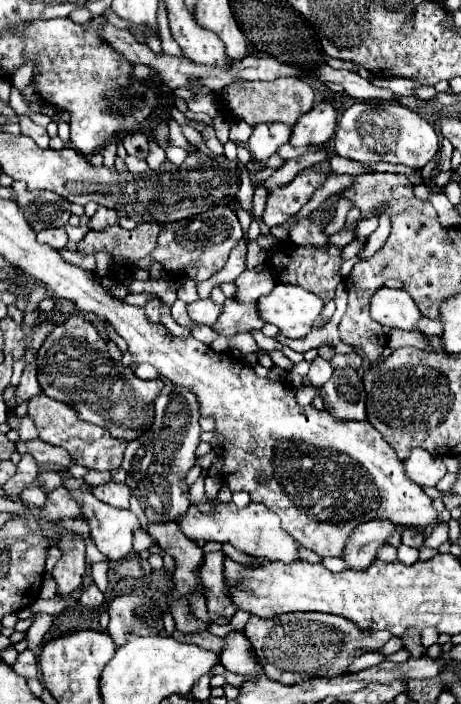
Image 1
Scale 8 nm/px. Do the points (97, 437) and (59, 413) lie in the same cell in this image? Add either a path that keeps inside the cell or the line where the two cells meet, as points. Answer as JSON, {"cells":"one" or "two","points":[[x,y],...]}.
{"cells":"one","points":[[75,431],[62,424]]}

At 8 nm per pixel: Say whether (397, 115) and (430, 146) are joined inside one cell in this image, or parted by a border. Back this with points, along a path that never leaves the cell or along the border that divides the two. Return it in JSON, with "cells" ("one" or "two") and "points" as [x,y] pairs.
{"cells":"one","points":[[416,131]]}

